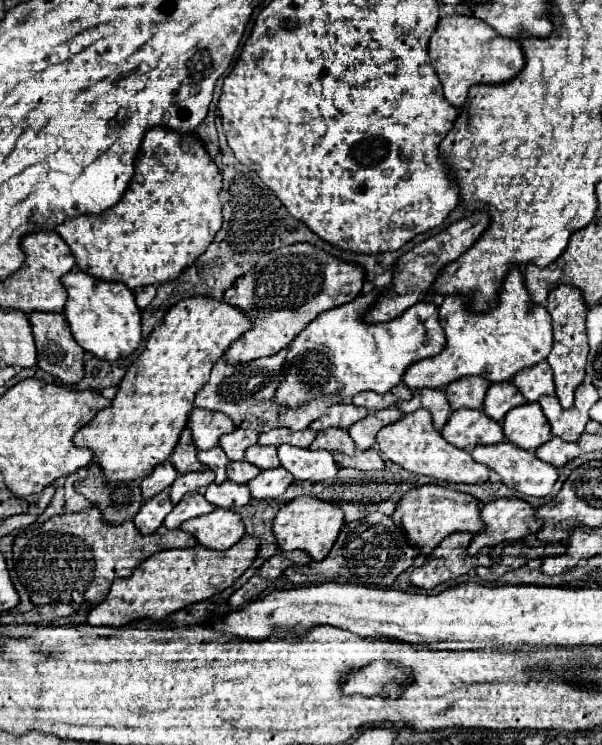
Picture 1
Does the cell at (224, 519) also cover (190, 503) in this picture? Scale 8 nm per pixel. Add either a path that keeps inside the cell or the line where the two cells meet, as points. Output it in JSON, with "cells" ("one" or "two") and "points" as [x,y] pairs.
{"cells":"two","points":[[180,529],[187,520],[210,514],[216,507]]}

